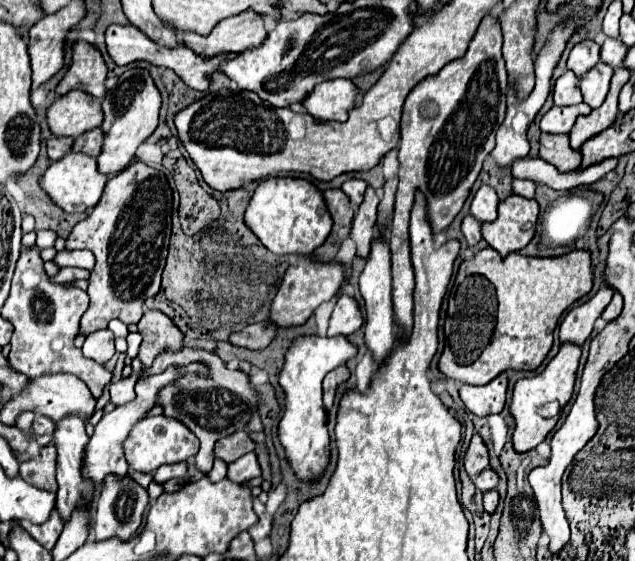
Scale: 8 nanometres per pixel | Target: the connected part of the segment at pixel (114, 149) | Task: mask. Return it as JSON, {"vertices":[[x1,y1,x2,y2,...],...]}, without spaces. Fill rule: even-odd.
{"vertices":[[130,68,118,78,116,86,106,94,102,102,102,110,104,110,102,130,106,134,106,140,102,146,102,154,98,156,100,172,116,174,130,164,130,160,136,154,136,148,156,130,160,106,162,106,160,90,156,88,146,68]]}

